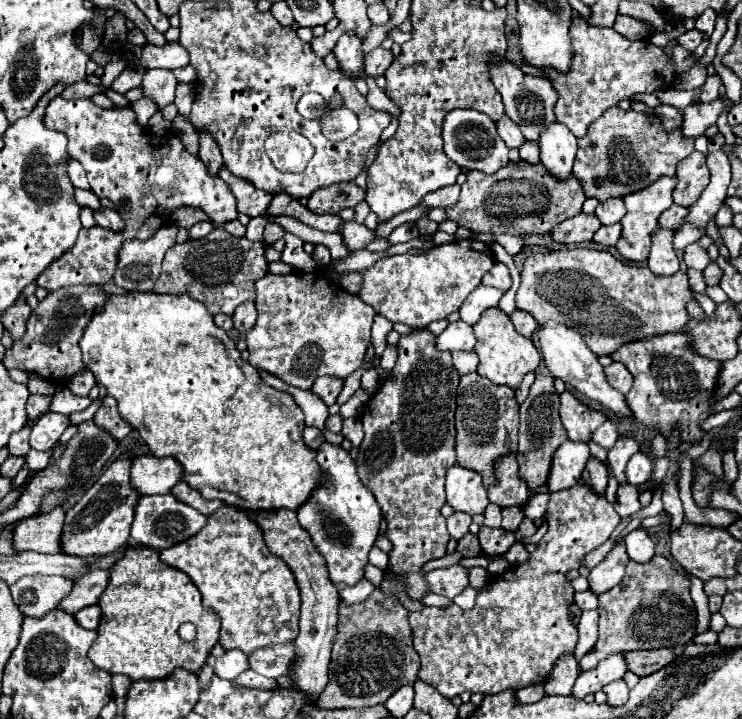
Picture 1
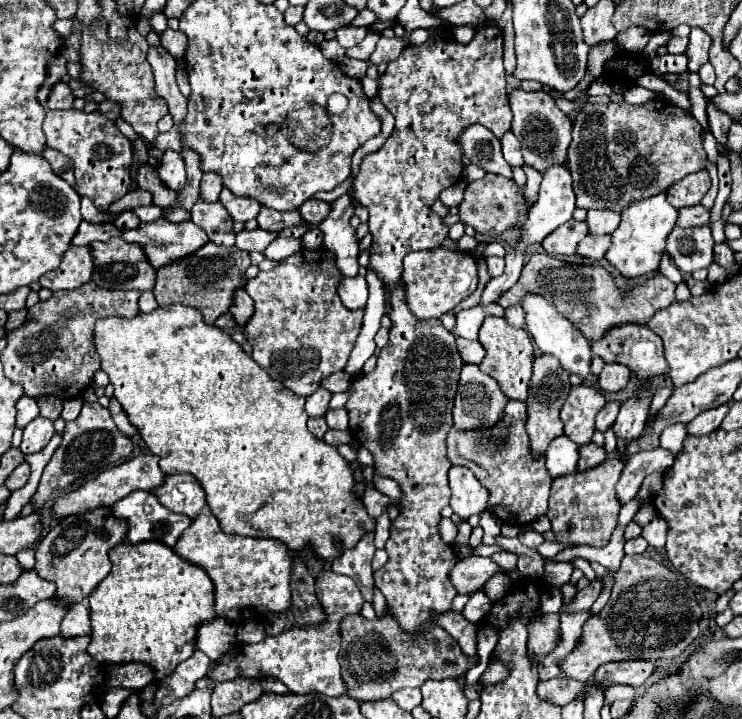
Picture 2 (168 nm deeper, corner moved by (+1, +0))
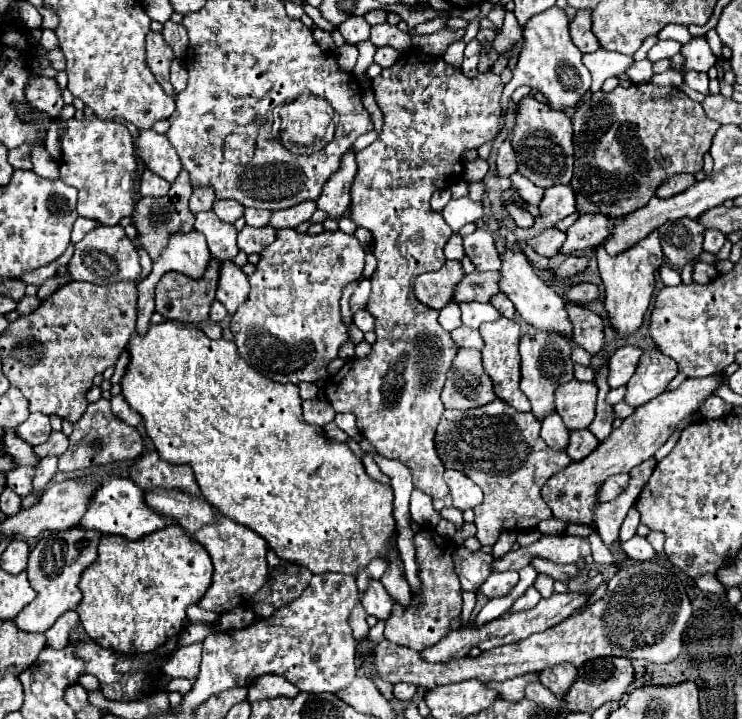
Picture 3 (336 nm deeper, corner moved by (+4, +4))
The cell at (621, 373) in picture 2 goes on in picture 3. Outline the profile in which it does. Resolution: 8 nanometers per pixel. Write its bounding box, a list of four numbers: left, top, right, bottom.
[608,345,642,387]

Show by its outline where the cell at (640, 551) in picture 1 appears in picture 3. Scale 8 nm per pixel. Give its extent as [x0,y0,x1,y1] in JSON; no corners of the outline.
[622,535,656,561]

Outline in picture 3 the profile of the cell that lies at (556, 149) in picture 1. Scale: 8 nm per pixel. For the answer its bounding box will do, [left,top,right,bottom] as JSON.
[514,185,578,241]

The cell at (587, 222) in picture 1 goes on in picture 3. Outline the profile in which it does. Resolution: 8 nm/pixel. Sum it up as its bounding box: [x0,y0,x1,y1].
[528,229,566,257]

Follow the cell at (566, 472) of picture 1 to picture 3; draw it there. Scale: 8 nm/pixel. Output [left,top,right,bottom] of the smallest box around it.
[540,413,568,451]

